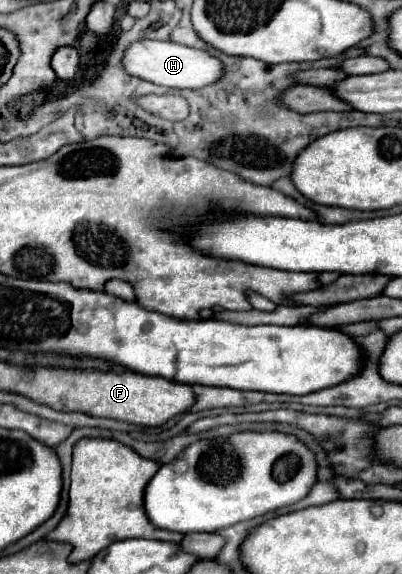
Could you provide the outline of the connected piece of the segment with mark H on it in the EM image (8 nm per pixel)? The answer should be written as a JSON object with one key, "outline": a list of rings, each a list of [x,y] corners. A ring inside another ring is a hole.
{"outline":[[[136,41],[126,49],[124,67],[130,75],[170,89],[200,89],[222,77],[222,63],[202,49],[192,49],[172,41]]]}

